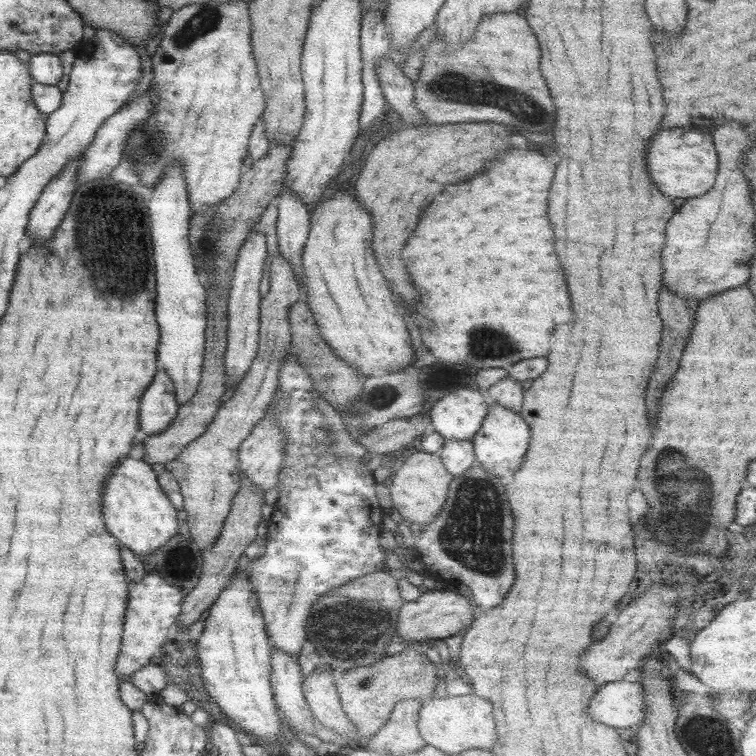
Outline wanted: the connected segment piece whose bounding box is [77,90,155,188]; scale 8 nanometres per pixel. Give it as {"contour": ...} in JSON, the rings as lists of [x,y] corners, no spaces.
{"contour":[[[147,90],[145,94],[141,94],[139,98],[135,98],[133,102],[129,102],[129,106],[123,106],[123,110],[115,112],[111,118],[107,118],[103,122],[103,126],[99,126],[95,138],[91,140],[91,144],[87,146],[87,150],[81,156],[81,166],[79,166],[79,178],[77,178],[77,188],[91,182],[91,180],[99,180],[99,178],[107,178],[121,162],[123,158],[123,148],[125,148],[125,140],[127,134],[133,132],[133,128],[141,126],[141,122],[145,122],[153,110],[153,92]]]}

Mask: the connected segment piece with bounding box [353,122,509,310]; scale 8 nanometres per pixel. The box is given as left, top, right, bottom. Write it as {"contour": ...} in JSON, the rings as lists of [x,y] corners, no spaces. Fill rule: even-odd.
{"contour":[[[445,124],[445,126],[425,126],[425,128],[395,128],[391,132],[387,132],[385,136],[381,136],[379,140],[375,140],[371,144],[371,150],[363,156],[361,162],[361,170],[355,176],[353,182],[353,194],[355,200],[369,212],[369,218],[373,222],[373,240],[371,240],[371,248],[375,254],[375,260],[383,272],[383,276],[387,278],[387,284],[391,286],[393,294],[399,294],[405,300],[399,300],[401,304],[407,304],[407,310],[419,308],[421,304],[417,302],[415,296],[415,288],[409,282],[405,264],[401,260],[401,250],[405,246],[405,240],[409,238],[409,234],[413,232],[417,218],[421,214],[421,210],[425,210],[431,202],[431,198],[443,190],[445,184],[451,182],[461,182],[465,178],[471,178],[475,172],[483,170],[485,162],[493,156],[493,154],[501,154],[505,148],[509,148],[507,142],[507,128],[499,128],[499,126],[477,126],[477,124]]]}

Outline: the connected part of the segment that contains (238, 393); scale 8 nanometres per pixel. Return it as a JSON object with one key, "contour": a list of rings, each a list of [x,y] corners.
{"contour":[[[281,254],[273,256],[269,262],[269,292],[261,298],[259,310],[259,350],[255,362],[251,362],[251,370],[247,370],[243,382],[239,382],[239,386],[233,390],[233,396],[215,412],[205,432],[187,444],[175,460],[165,464],[165,472],[181,490],[191,540],[201,550],[217,540],[223,520],[231,510],[231,500],[241,486],[237,472],[237,450],[241,442],[251,434],[255,424],[265,418],[265,408],[271,404],[271,398],[277,392],[279,364],[291,346],[289,310],[299,298],[301,286],[289,268],[289,262]]]}

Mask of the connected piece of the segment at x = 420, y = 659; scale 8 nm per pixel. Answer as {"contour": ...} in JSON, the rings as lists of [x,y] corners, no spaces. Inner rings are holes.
{"contour":[[[407,648],[395,656],[385,656],[371,666],[361,666],[361,668],[343,672],[343,676],[335,682],[335,686],[337,686],[343,712],[347,714],[349,722],[357,728],[359,748],[367,748],[369,738],[383,728],[383,724],[389,720],[393,706],[399,700],[407,700],[407,698],[431,700],[435,682],[437,682],[435,668],[425,658],[425,654],[419,654]]]}

